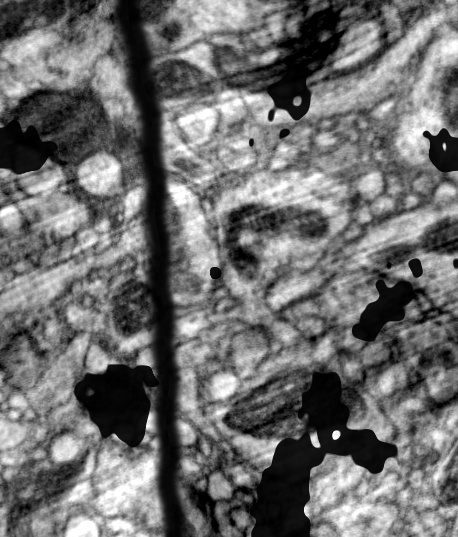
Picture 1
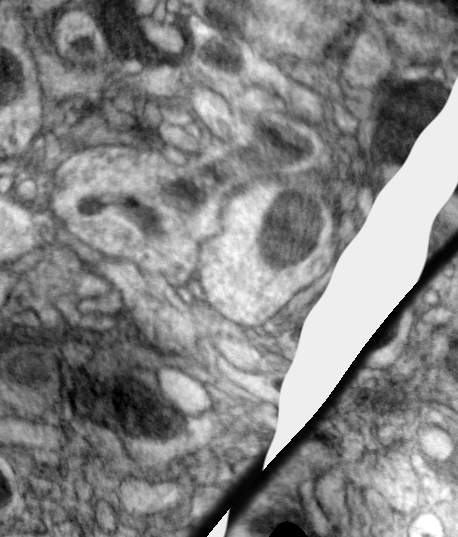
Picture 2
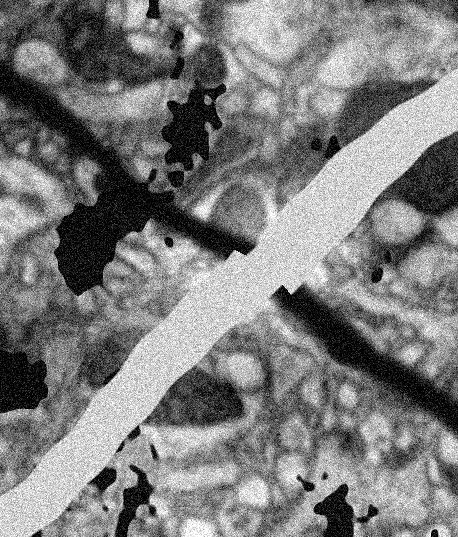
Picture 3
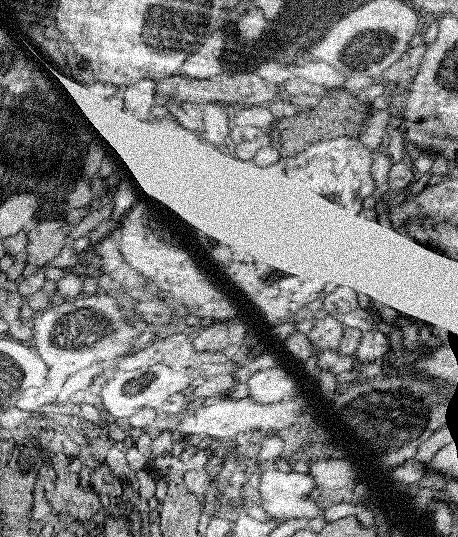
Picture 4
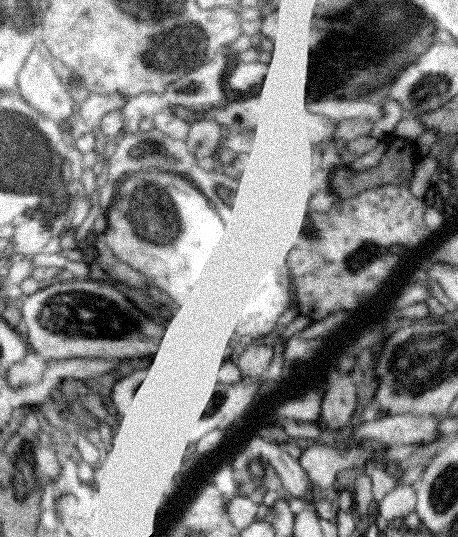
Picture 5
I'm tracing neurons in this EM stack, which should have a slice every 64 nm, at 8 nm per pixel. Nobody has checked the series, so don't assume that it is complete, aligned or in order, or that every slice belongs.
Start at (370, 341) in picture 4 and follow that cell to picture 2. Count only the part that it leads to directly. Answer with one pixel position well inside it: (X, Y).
(45, 313)

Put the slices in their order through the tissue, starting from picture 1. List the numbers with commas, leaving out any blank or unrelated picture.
1, 3, 2, 5, 4

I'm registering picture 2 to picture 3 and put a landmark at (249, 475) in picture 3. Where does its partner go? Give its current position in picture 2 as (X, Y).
(203, 488)

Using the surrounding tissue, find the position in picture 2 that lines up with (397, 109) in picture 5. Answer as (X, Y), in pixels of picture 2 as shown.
(104, 69)

